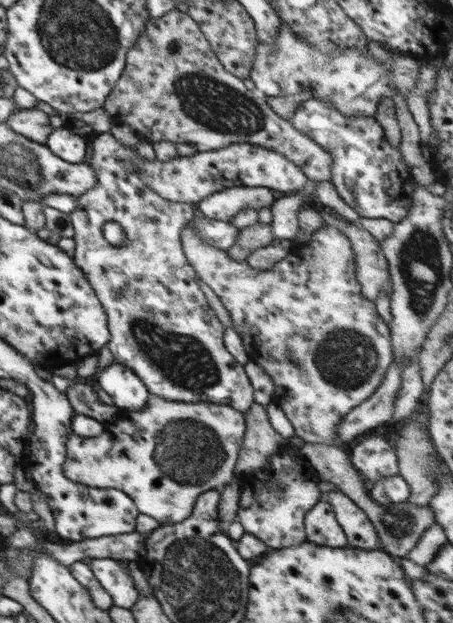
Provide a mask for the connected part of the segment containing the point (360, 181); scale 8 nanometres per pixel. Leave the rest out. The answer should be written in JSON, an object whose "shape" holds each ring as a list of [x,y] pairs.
{"shape":[[[311,98],[299,102],[288,121],[293,128],[311,137],[333,157],[333,176],[329,181],[360,218],[387,218],[396,223],[407,217],[413,205],[411,200],[414,191],[413,186],[405,190],[403,184],[413,180],[413,176],[400,148],[393,148],[389,144],[376,116],[345,116],[327,100]]]}

